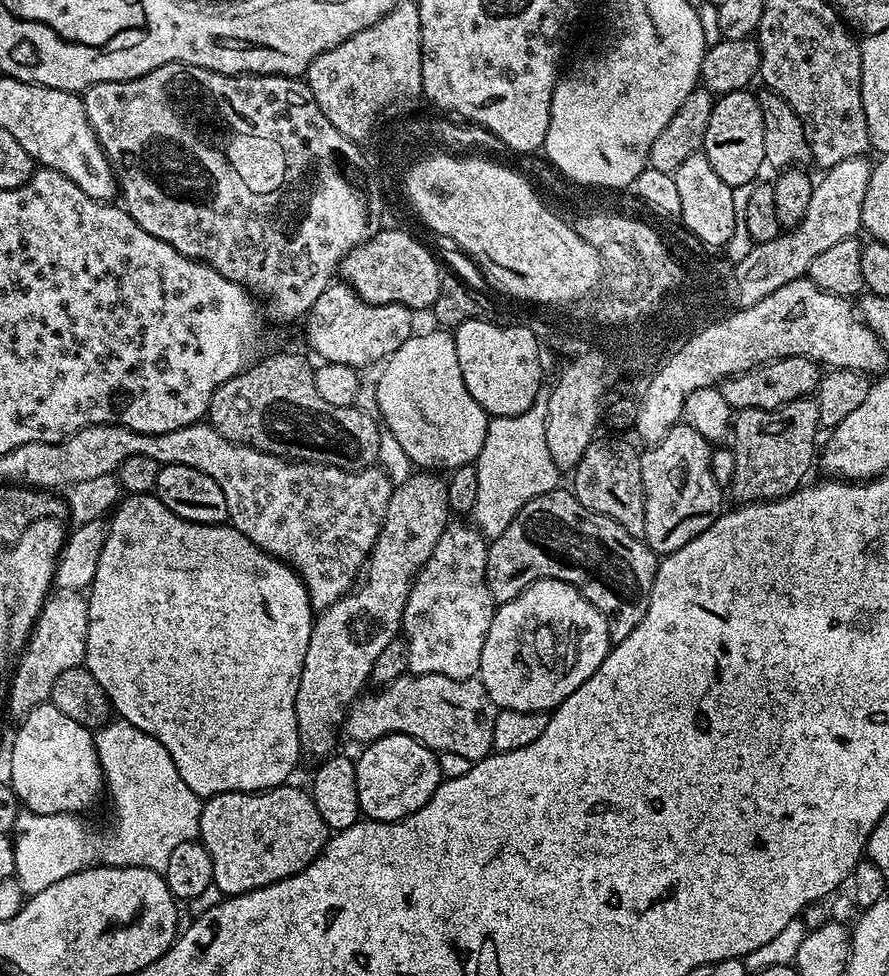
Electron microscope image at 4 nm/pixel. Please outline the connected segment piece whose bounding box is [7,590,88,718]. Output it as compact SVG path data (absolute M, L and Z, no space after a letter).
M56 590L51 593L44 602L44 608L40 612L32 633L28 635L28 643L24 645L14 665L11 677L11 687L8 690L7 711L13 712L16 718L22 718L30 714L42 703L51 697L54 690L54 678L62 674L62 670L70 670L83 665L86 654L86 634L88 633L88 601L84 592L66 592Z

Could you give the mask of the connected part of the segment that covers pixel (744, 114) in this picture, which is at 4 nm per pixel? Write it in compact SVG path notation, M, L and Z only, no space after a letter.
M751 91L727 92L719 97L710 114L710 126L706 126L706 138L704 139L704 157L714 166L718 178L726 182L732 188L743 184L752 184L757 179L760 167L765 167L764 143L764 119L760 109L759 99L751 96Z

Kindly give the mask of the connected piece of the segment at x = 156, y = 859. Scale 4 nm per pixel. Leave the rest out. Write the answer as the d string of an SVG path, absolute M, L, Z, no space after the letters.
M116 718L104 725L95 733L96 753L100 759L100 768L104 772L106 796L112 799L112 816L116 821L112 824L112 833L105 840L100 840L96 832L91 832L83 824L81 817L66 812L39 813L25 811L17 815L14 829L14 873L28 896L38 894L38 890L46 890L53 880L70 878L70 874L78 874L87 868L107 866L110 868L149 868L163 873L170 863L170 853L182 842L190 842L200 835L200 810L202 797L194 794L186 782L182 782L182 774L178 774L178 766L174 766L174 758L150 734L138 730L130 722Z

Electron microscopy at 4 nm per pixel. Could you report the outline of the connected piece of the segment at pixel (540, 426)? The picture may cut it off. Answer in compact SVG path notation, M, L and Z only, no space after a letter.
M537 398L530 410L522 414L489 419L486 442L474 462L478 474L478 502L470 513L480 535L489 541L498 539L526 502L557 491L559 484L556 483L562 472L556 467L554 458L550 458L550 446L546 444L547 409L547 399Z

